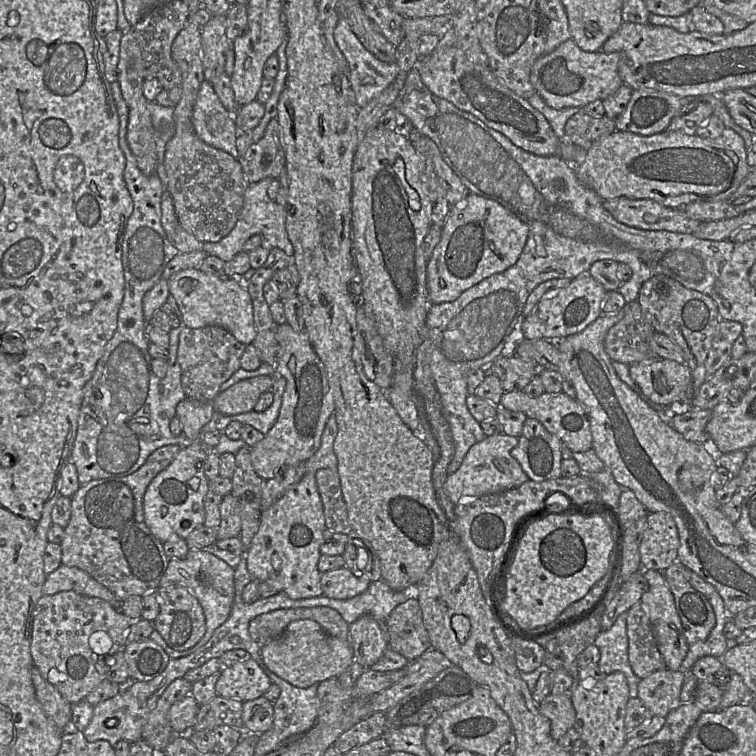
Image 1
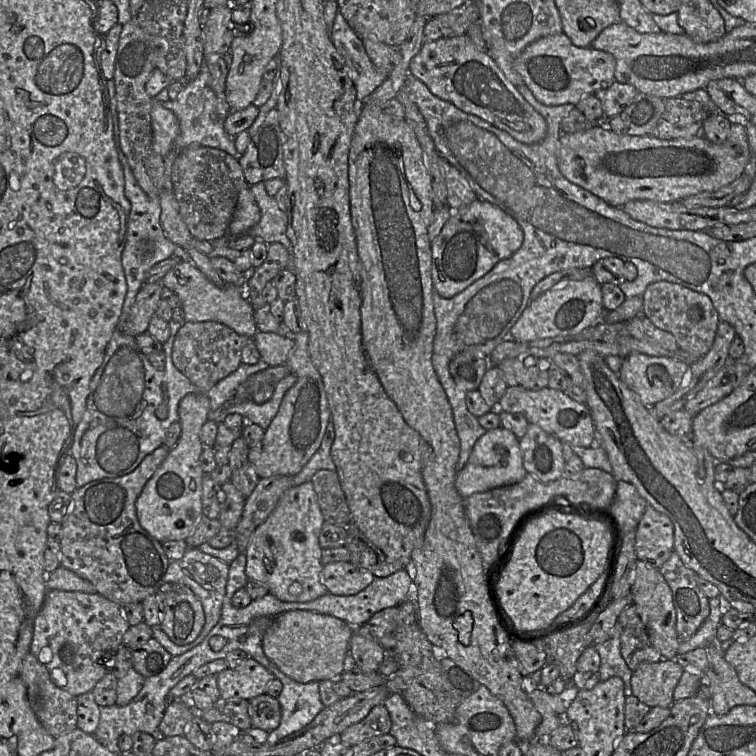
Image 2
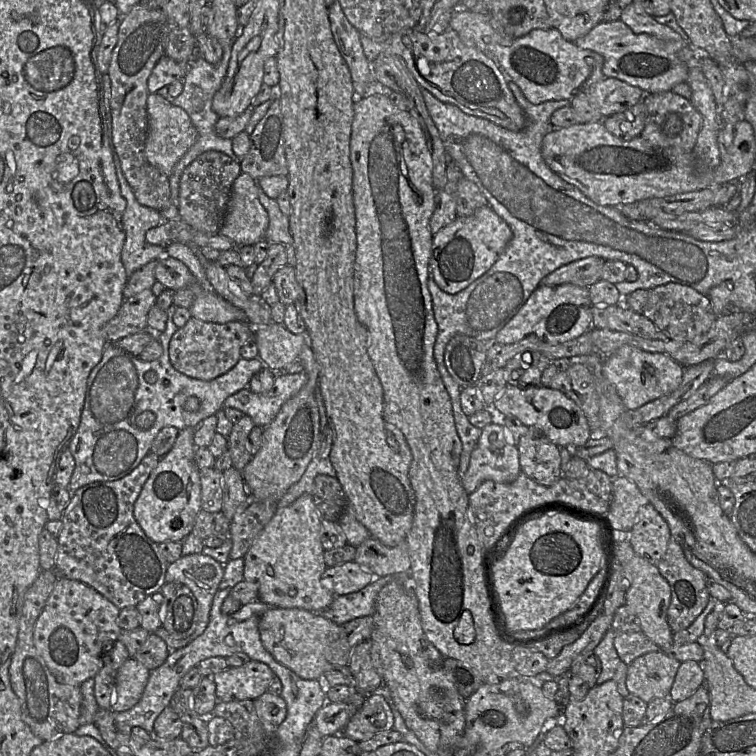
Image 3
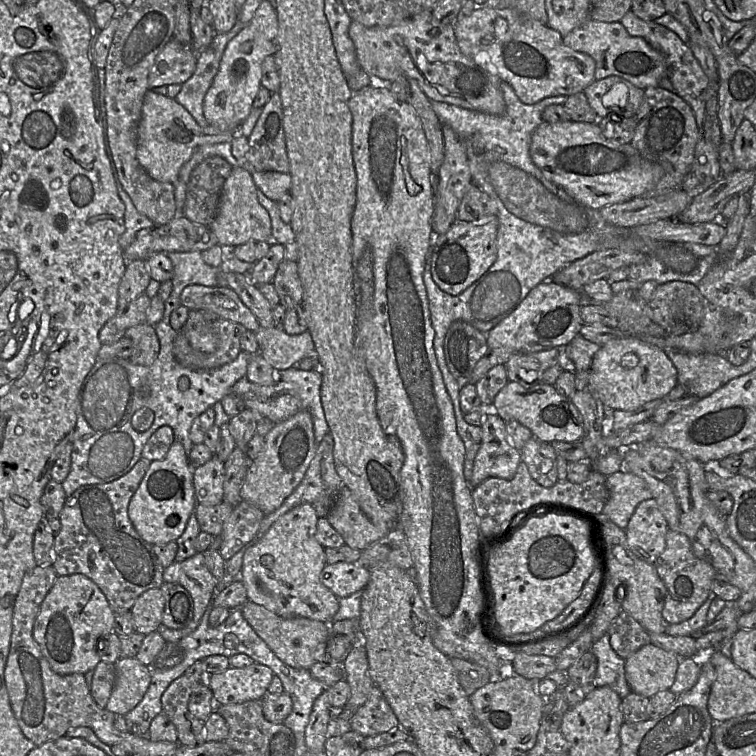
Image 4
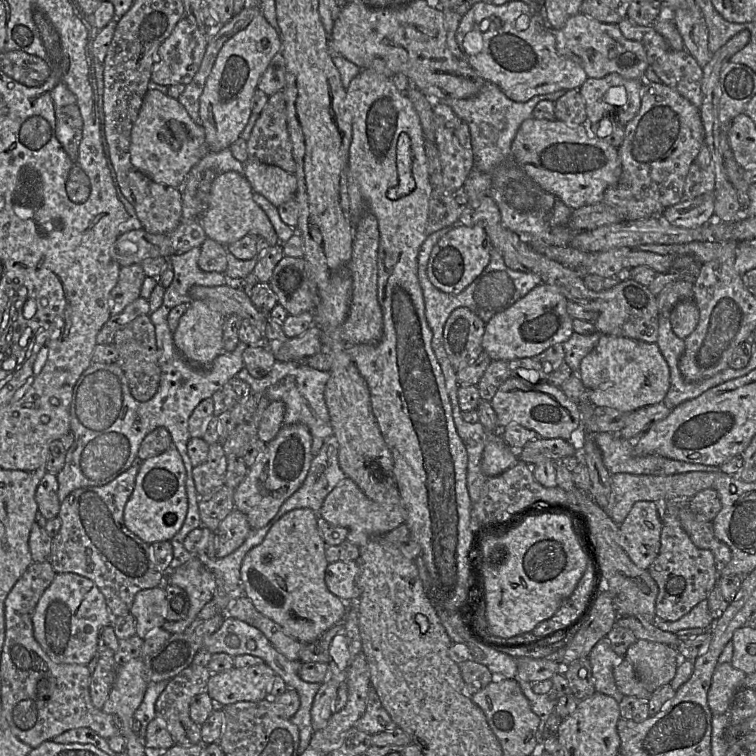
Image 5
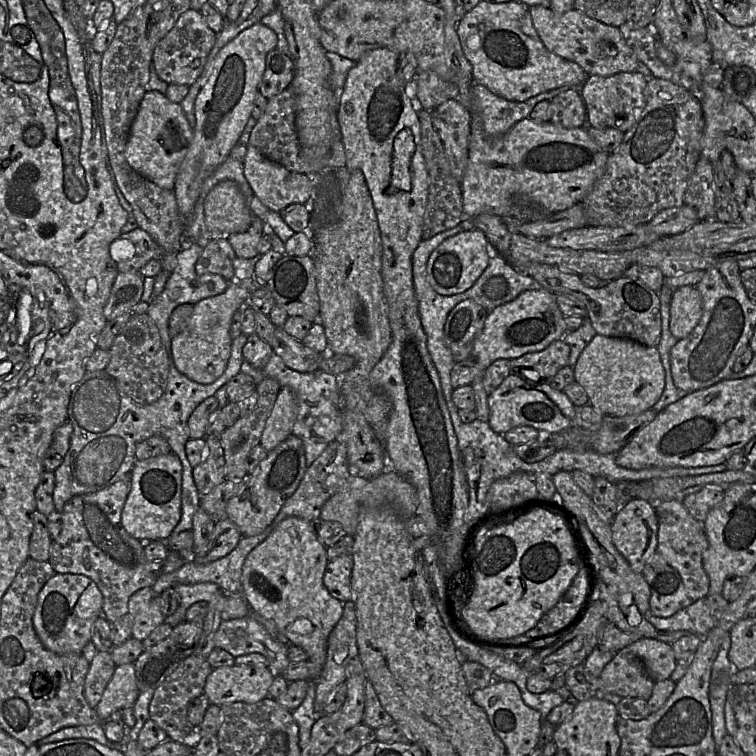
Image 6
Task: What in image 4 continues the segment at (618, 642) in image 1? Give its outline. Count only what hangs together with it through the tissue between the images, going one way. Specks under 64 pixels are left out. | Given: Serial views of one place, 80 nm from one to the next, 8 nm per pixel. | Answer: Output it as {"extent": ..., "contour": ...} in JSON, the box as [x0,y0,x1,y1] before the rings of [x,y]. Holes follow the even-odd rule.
{"extent":[590,632,631,699],"contour":[[[608,632],[594,641],[590,651],[597,658],[596,687],[608,686],[621,699],[629,695],[631,690],[625,678],[625,659],[612,649]]]}

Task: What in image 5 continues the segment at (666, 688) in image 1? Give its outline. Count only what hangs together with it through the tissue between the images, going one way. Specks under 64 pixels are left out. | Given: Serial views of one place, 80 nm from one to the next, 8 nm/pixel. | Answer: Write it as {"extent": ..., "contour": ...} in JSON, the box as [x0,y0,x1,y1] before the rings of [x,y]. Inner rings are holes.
{"extent":[624,639,681,693],"contour":[[[643,639],[630,645],[624,658],[632,664],[640,682],[650,693],[671,683],[681,661],[676,647]]]}

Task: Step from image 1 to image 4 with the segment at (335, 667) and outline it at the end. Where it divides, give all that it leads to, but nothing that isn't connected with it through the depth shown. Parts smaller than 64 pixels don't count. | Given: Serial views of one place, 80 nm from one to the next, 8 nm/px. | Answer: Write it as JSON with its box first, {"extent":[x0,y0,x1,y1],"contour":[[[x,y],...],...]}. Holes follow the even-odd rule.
{"extent":[240,600,331,670],"contour":[[[249,600],[240,607],[240,610],[244,619],[274,654],[286,665],[296,669],[309,670],[316,662],[316,648],[327,642],[329,637],[331,622],[324,623],[304,617],[282,617]]]}

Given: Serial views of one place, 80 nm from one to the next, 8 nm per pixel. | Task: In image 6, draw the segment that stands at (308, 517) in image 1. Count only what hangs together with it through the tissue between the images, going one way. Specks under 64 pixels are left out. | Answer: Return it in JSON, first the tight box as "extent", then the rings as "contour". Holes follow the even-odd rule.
{"extent":[241,517,343,670],"contour":[[[288,517],[282,520],[270,533],[270,535],[262,543],[252,549],[247,555],[242,567],[241,594],[243,594],[244,599],[253,613],[274,621],[278,630],[287,638],[289,644],[303,649],[308,654],[307,661],[316,666],[320,666],[321,670],[323,670],[327,658],[327,639],[343,614],[343,603],[332,597],[323,584],[323,575],[328,559],[326,556],[326,547],[317,537],[316,524],[317,522],[310,522],[297,517]]]}

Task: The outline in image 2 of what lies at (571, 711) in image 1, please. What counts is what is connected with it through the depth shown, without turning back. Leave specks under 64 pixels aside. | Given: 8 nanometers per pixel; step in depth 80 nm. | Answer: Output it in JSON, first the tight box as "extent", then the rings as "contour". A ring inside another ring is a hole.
{"extent":[527,689,570,737],"contour":[[[536,689],[527,692],[535,708],[542,716],[542,721],[535,730],[535,737],[548,735],[565,722],[565,714],[570,703],[561,700],[559,696],[553,696],[545,689]]]}

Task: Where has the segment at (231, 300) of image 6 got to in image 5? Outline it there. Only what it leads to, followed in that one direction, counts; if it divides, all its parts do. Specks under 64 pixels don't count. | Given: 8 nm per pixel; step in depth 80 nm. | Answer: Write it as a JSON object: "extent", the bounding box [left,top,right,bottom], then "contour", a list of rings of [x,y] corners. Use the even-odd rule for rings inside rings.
{"extent":[173,301,226,368],"contour":[[[191,301],[180,319],[173,341],[176,348],[193,368],[209,368],[213,361],[224,353],[223,325],[226,317],[209,309],[203,301]]]}

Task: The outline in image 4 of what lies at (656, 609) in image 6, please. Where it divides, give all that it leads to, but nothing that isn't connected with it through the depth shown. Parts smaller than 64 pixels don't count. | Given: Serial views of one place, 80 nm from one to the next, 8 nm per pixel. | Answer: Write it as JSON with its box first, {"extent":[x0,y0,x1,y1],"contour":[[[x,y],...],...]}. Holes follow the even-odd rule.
{"extent":[653,531,717,624],"contour":[[[667,531],[666,547],[653,565],[667,589],[662,616],[668,624],[691,618],[712,594],[711,583],[717,572],[710,563],[694,555],[690,540],[683,533]]]}

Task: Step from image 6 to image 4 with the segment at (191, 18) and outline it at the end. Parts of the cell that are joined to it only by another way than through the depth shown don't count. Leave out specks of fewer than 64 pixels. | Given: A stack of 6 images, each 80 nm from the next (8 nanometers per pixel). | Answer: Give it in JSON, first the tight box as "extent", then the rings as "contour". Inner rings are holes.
{"extent":[148,38,198,90],"contour":[[[172,38],[160,51],[148,77],[149,90],[185,83],[196,69],[198,52]]]}

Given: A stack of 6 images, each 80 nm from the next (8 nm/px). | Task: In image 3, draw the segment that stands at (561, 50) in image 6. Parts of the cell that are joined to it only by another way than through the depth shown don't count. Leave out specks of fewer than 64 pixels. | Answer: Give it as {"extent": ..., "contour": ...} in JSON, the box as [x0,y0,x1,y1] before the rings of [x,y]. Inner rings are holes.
{"extent":[577,22,688,94],"contour":[[[600,22],[588,34],[578,38],[577,47],[599,53],[604,58],[603,75],[607,78],[616,78],[632,86],[636,86],[645,94],[671,91],[680,83],[686,82],[688,76],[687,66],[674,51],[674,46],[667,41],[660,40],[648,34],[635,34],[624,22]]]}

